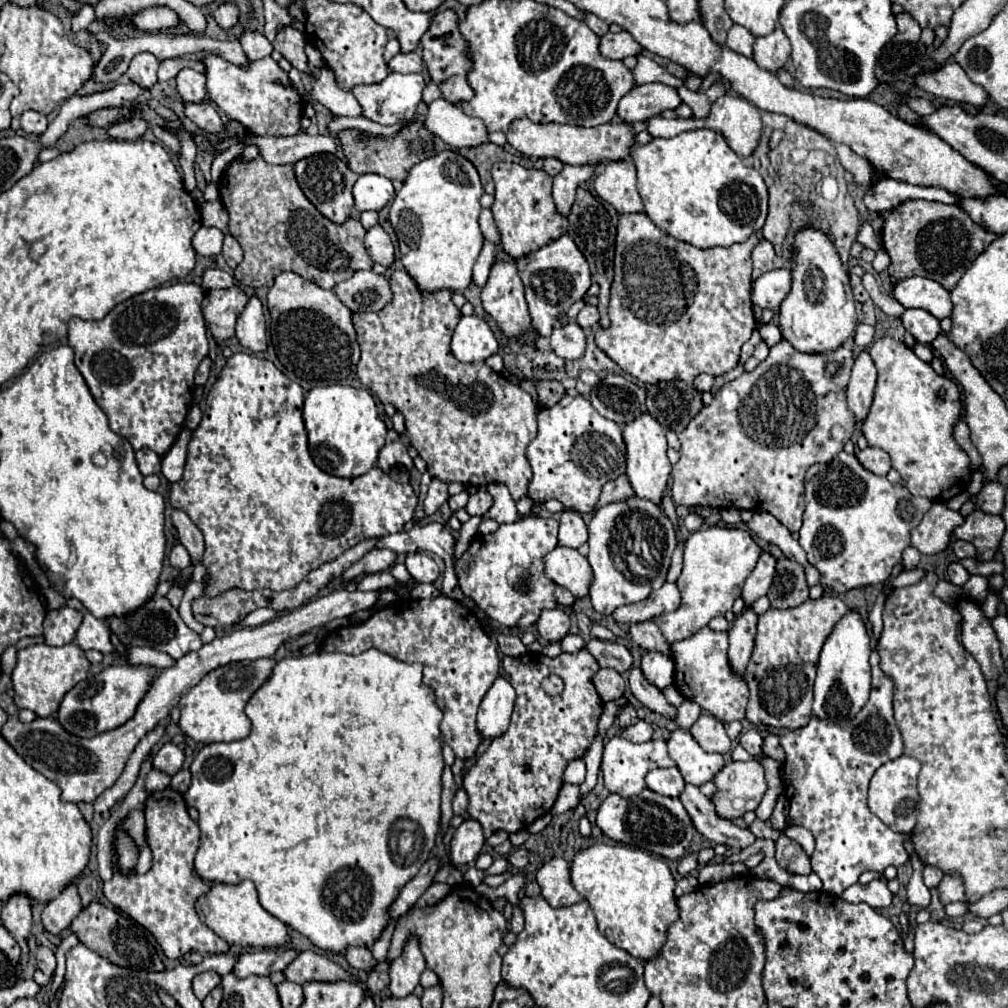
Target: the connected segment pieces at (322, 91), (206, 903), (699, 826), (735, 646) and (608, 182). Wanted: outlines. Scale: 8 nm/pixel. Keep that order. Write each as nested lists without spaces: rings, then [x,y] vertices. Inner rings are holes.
[[[324,66],[324,72],[316,76],[314,86],[308,92],[308,100],[324,104],[336,116],[360,116],[362,114],[362,108],[358,100],[352,96],[352,92],[344,92],[336,86],[334,74],[328,66]]]
[[[244,880],[240,884],[222,884],[222,882],[212,884],[212,888],[200,898],[198,914],[202,922],[228,944],[276,948],[288,940],[288,926],[260,906],[252,880]]]
[[[686,784],[680,798],[682,798],[682,804],[684,804],[686,812],[690,814],[696,830],[702,836],[706,836],[708,840],[712,840],[716,844],[724,844],[728,848],[740,848],[740,850],[750,846],[756,840],[756,836],[748,828],[738,828],[734,822],[728,822],[728,820],[716,816],[710,798],[706,798],[698,790],[698,786]]]
[[[746,608],[728,630],[728,638],[730,638],[728,662],[736,676],[744,676],[744,670],[748,666],[754,648],[754,636],[756,636],[756,614],[754,610]]]
[[[632,160],[606,162],[594,180],[596,194],[622,212],[642,212],[642,200],[636,190],[636,168]]]

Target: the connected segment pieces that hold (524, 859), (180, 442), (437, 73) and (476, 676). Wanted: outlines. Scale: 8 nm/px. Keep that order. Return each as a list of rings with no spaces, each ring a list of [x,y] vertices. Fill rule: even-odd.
[[[514,848],[510,854],[508,854],[508,862],[510,866],[522,870],[528,866],[528,850],[526,848]]]
[[[182,430],[176,444],[170,448],[170,452],[164,456],[162,460],[162,474],[166,476],[166,480],[170,484],[178,482],[182,478],[182,472],[184,472],[184,460],[186,460],[186,444],[190,440],[190,430]]]
[[[452,10],[440,12],[432,18],[432,24],[428,28],[428,32],[422,36],[420,40],[420,48],[422,48],[422,58],[428,66],[428,72],[432,76],[432,80],[440,86],[442,90],[442,98],[458,104],[460,100],[470,100],[474,96],[474,90],[468,86],[466,82],[466,74],[470,70],[470,60],[466,58],[466,40],[460,36],[458,32],[458,18]]]
[[[448,596],[430,600],[394,600],[374,612],[368,620],[330,632],[322,642],[322,650],[326,652],[360,654],[368,648],[376,648],[402,662],[420,662],[424,666],[424,682],[434,690],[436,702],[444,712],[440,724],[444,740],[458,758],[464,760],[474,756],[480,744],[476,710],[498,676],[500,658],[472,610]]]

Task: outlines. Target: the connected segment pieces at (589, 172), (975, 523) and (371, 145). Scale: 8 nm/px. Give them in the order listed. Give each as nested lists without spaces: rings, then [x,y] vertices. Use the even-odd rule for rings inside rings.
[[[588,164],[588,166],[564,166],[564,170],[554,176],[554,188],[552,196],[556,202],[556,208],[562,214],[570,212],[570,206],[576,198],[576,188],[582,186],[586,180],[590,180],[598,170],[598,164]]]
[[[974,510],[970,516],[966,516],[962,526],[954,528],[954,536],[958,540],[966,540],[976,546],[980,560],[994,558],[1002,534],[1004,534],[1002,518],[994,514],[986,514],[982,510]]]
[[[412,122],[406,128],[402,128],[394,138],[372,138],[372,140],[360,140],[358,130],[342,130],[338,136],[344,154],[348,158],[348,166],[356,174],[374,172],[380,176],[386,176],[390,180],[404,182],[408,178],[408,172],[414,164],[434,156],[434,134],[430,134],[422,122]]]

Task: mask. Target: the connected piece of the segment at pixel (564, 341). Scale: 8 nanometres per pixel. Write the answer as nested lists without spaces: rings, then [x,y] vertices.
[[[568,322],[566,326],[554,328],[550,336],[550,346],[552,350],[566,360],[576,360],[584,354],[586,350],[586,338],[584,330],[576,322]]]

